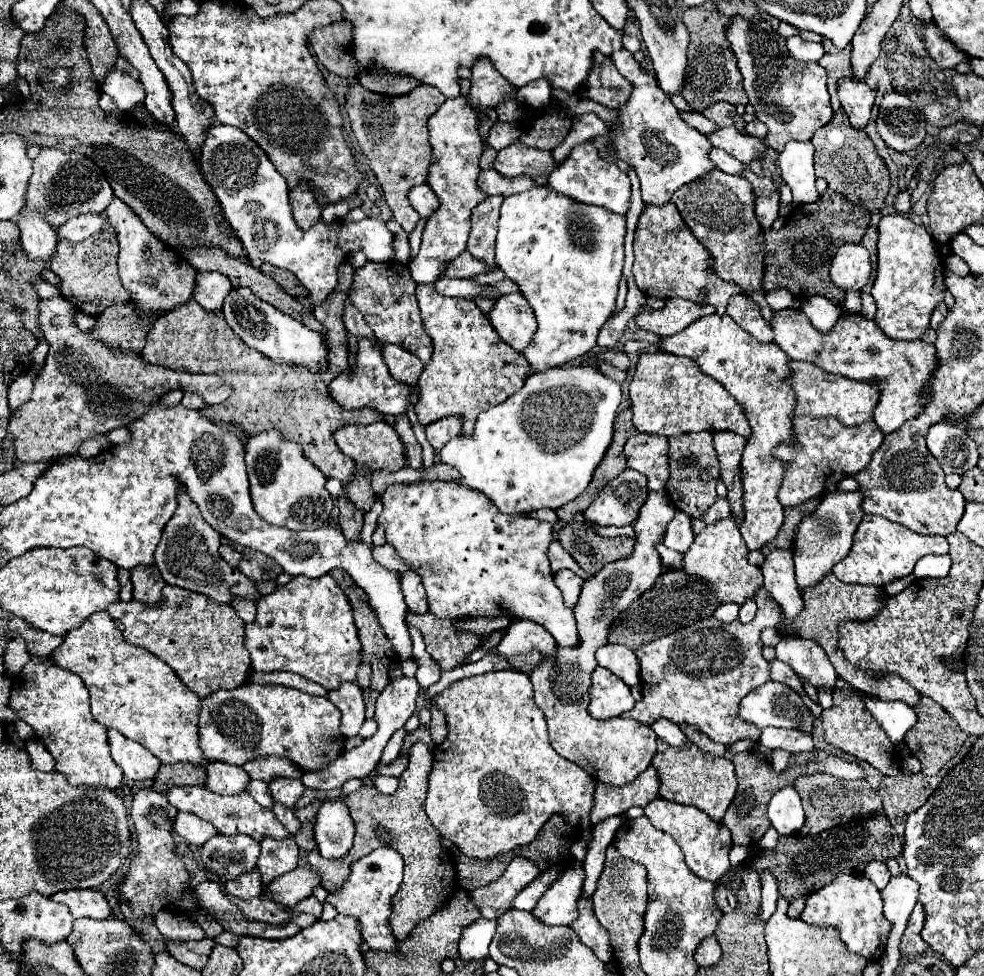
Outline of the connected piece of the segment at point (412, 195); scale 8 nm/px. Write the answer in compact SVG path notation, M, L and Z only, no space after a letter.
M417 185L409 191L409 203L411 207L421 215L427 217L431 215L431 211L435 211L435 207L439 207L439 201L435 199L435 193L431 191L431 187L427 185Z

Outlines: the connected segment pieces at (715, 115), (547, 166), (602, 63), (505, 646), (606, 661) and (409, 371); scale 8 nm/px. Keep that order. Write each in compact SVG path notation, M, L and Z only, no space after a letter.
M715 103L711 107L707 107L703 111L703 115L707 119L711 119L713 123L717 123L719 127L727 127L727 125L733 125L737 127L739 131L745 131L745 119L735 111L735 107L731 103Z
M515 141L497 153L493 167L505 177L523 173L533 177L537 185L547 185L547 175L557 167L557 163L553 161L551 151L533 149L521 141Z
M595 53L595 63L591 75L585 81L585 87L591 91L581 91L583 97L593 99L605 107L621 109L629 101L633 85L611 65L611 59Z
M515 619L507 633L503 635L501 643L497 645L497 651L503 657L513 655L529 655L533 651L541 653L545 659L555 659L557 645L555 639L549 635L549 631L537 623L531 623L527 619Z
M603 645L597 649L595 657L601 667L605 667L611 673L615 673L617 677L621 677L629 687L641 683L639 661L637 661L635 653L631 649L627 649L625 645Z
M383 345L381 353L393 379L407 383L407 385L417 385L423 365L419 363L415 355L411 355L407 349L397 347L397 345Z

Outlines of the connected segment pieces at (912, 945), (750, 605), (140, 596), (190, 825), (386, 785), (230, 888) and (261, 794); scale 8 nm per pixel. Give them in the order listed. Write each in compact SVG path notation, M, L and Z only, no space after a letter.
M917 903L911 917L909 917L907 929L901 937L901 947L899 947L901 957L915 957L915 955L921 955L929 949L929 945L921 937L923 923L925 923L925 911L923 911L923 905Z
M747 599L743 605L741 605L741 613L739 613L739 619L743 623L749 623L755 619L755 611L757 611L757 605L755 605L755 599Z
M155 565L131 569L131 581L133 581L133 599L135 601L145 603L147 607L155 607L159 603L165 581Z
M179 813L177 819L175 819L175 825L173 825L175 833L179 833L187 843L191 845L203 845L207 843L211 837L217 835L215 827L203 819L199 819L197 815L191 815L191 813Z
M373 775L371 777L373 779L373 783L375 783L375 787L377 787L377 791L379 793L395 793L395 789L397 789L397 783L399 783L399 779L391 779L391 777L385 777L385 775Z
M249 871L243 873L231 881L225 883L225 891L229 895L235 895L239 899L251 899L251 897L259 897L263 893L263 883L261 883L261 875L257 871Z
M251 781L249 783L249 787L247 787L247 793L251 793L251 797L263 807L263 809L267 809L267 811L273 811L273 797L271 797L271 793L269 793L269 787L263 783L263 781Z

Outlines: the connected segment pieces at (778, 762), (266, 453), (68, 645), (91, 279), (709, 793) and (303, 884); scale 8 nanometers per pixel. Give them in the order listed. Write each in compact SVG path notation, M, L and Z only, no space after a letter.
M775 749L773 751L773 769L783 771L789 765L789 757L791 757L791 753L787 753L783 749Z
M279 431L259 433L247 443L245 463L253 507L265 523L287 527L291 531L319 529L327 525L333 509L333 499L325 489L327 479L303 457L295 443L281 439Z
M103 611L103 613L93 613L93 615L89 615L89 617L83 621L83 625L79 625L77 629L73 629L73 631L69 631L69 633L65 635L63 645L53 651L53 657L55 657L55 661L57 661L59 667L77 673L77 675L85 681L85 687L87 687L89 693L91 693L91 713L93 713L93 717L95 717L101 725L113 727L113 729L121 731L127 739L133 739L133 741L141 743L141 745L143 745L145 749L149 749L161 763L191 763L191 765L201 765L201 767L207 765L207 759L203 757L203 751L201 751L201 747L199 747L199 711L201 711L201 699L195 697L195 693L191 693L191 691L177 679L175 671L173 671L165 661L161 661L159 657L155 657L151 651L147 651L147 649L143 649L143 647L135 647L135 645L127 643L127 641L123 639L121 631L113 625L113 617L111 617L111 615L107 615L105 611Z
M101 229L93 233L89 239L83 239L79 243L69 243L67 239L59 239L49 269L59 277L61 281L59 287L63 297L69 299L79 311L83 307L85 313L97 317L109 305L129 301L129 293L117 275L117 253L119 253L117 235L111 229Z
M657 739L657 755L653 759L653 767L659 775L659 795L667 801L675 801L681 805L693 805L705 811L713 821L721 821L729 803L737 791L735 765L727 757L715 757L701 751L695 745L685 749L677 749L667 745L663 739Z
M297 867L275 879L275 883L267 885L267 893L279 905L295 907L301 899L313 895L313 889L319 885L321 885L321 875L317 871L309 867Z

